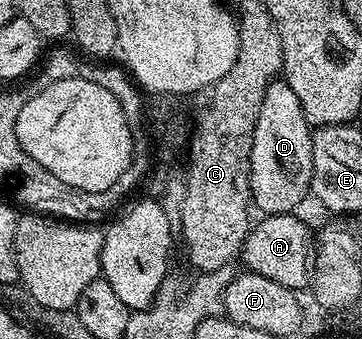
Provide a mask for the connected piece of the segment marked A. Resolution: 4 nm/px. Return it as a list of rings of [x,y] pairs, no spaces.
[[[296,213],[271,214],[262,217],[261,223],[250,229],[241,245],[240,261],[245,261],[250,273],[267,276],[275,284],[283,284],[287,289],[301,292],[311,282],[311,230]]]

